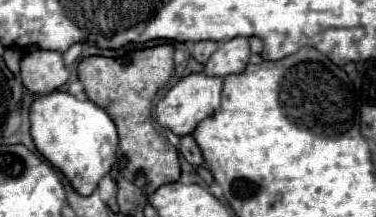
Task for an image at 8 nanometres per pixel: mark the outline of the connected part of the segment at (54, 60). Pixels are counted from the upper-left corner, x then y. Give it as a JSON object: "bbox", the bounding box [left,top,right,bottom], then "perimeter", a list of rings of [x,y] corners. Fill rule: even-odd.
{"bbox":[20,49,68,95],"perimeter":[[[36,49],[22,57],[20,61],[22,85],[38,95],[52,93],[68,81],[68,69],[62,63],[58,51]]]}

